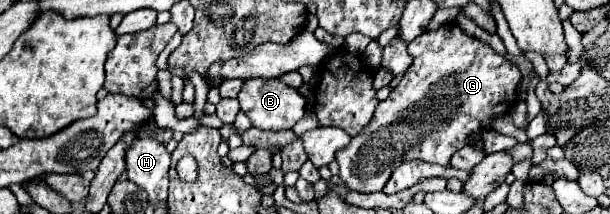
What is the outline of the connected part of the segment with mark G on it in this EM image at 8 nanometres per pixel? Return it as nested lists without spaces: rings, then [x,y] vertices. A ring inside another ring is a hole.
[[[446,23],[436,31],[424,31],[408,45],[408,53],[412,55],[414,63],[408,67],[398,87],[392,89],[386,101],[380,101],[372,121],[362,129],[362,133],[352,137],[348,147],[336,153],[336,161],[340,163],[340,179],[352,191],[382,191],[392,171],[410,159],[448,165],[450,157],[468,145],[468,137],[472,133],[486,129],[494,117],[512,111],[516,105],[516,87],[520,81],[518,67],[506,61],[502,55],[494,53],[490,45],[478,39],[470,39],[470,35],[466,35],[456,23]]]

